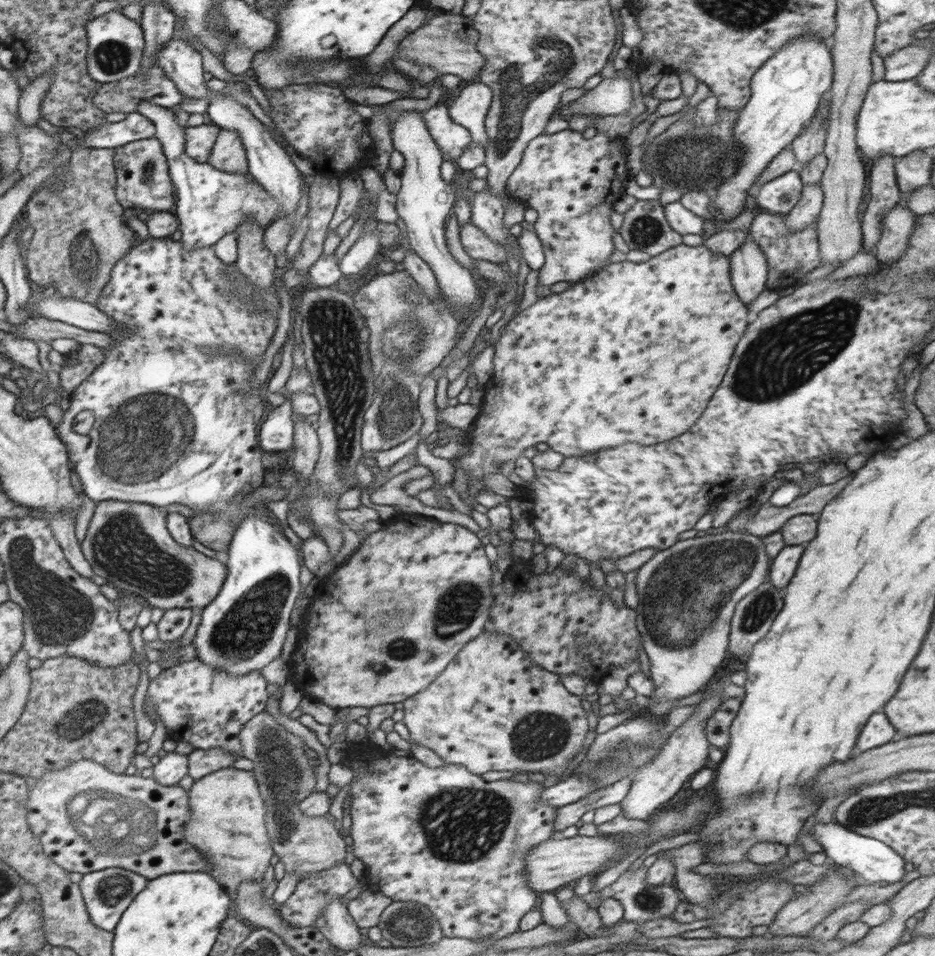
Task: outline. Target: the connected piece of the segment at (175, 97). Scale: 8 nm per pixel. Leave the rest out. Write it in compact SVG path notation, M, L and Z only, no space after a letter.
M153 66L147 72L138 72L117 82L102 82L95 92L94 104L106 114L110 112L131 113L137 111L140 101L150 101L153 105L173 108L184 99L176 83L164 72L163 68Z

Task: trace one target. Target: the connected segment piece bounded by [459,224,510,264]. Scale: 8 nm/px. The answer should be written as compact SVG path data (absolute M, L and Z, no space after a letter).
M472 224L459 226L459 239L464 251L474 260L486 260L492 263L503 263L509 259L504 245L490 241L485 234Z

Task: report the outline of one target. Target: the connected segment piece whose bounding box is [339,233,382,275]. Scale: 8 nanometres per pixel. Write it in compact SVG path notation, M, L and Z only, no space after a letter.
M363 233L356 243L340 260L340 272L352 275L366 268L380 252L378 233Z

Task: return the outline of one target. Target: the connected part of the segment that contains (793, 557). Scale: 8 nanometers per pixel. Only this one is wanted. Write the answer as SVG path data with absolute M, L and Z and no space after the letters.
M807 543L784 545L784 548L771 559L768 580L776 588L785 588L790 582L806 547Z

